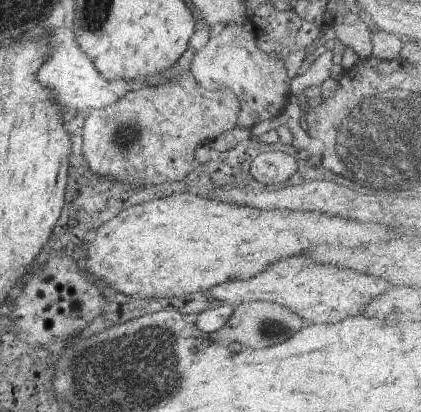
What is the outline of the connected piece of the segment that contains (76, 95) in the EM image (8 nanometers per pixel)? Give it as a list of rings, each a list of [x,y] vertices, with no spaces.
[[[59,25],[57,30],[45,28],[45,34],[50,40],[50,56],[39,69],[37,78],[42,85],[54,92],[54,98],[63,106],[77,106],[77,108],[105,108],[109,104],[115,104],[130,89],[137,86],[135,81],[127,79],[106,79],[93,64],[89,55],[82,50],[77,38],[73,36],[73,30]]]

